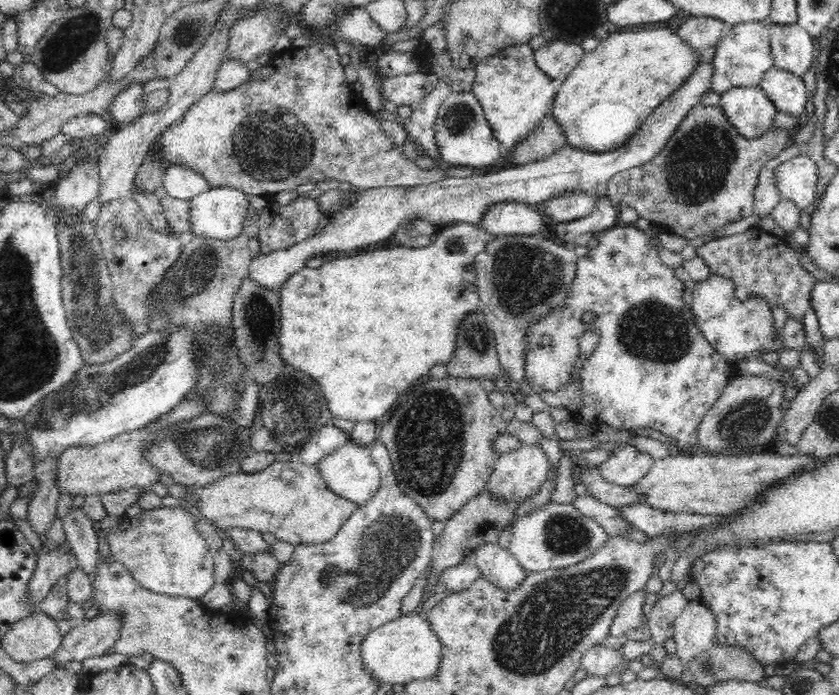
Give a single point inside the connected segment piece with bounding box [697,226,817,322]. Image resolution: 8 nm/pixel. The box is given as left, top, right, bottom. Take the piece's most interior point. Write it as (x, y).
(760, 264)

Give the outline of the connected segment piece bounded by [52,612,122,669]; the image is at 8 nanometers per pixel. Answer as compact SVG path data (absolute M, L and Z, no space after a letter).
M99 612L93 619L74 622L74 626L63 636L62 644L52 656L54 657L54 669L58 667L66 669L67 664L73 660L82 662L85 658L102 656L108 653L120 636L120 628L122 628L122 621L120 621L118 613L112 612Z

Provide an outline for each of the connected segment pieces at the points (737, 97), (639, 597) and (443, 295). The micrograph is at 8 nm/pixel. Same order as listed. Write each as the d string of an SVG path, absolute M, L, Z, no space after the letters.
M754 86L732 88L724 92L718 105L730 124L746 138L758 138L772 129L772 122L778 113L768 96Z
M642 588L642 590L638 590L638 592L634 592L634 594L628 596L620 604L613 623L609 628L608 636L612 636L612 638L618 637L644 624L642 621L642 607L645 604L646 593L648 592Z
M457 222L450 226L440 228L436 233L432 243L428 246L420 248L408 248L398 246L394 248L377 249L370 252L357 252L354 254L339 256L328 262L312 263L303 269L293 272L282 290L278 292L280 296L281 319L280 336L280 359L290 367L298 368L300 372L314 378L318 382L320 390L324 395L324 400L328 404L328 410L332 413L333 418L345 418L346 420L362 422L362 420L376 420L384 414L388 414L390 406L398 400L398 396L410 386L414 384L420 376L428 374L432 366L442 364L447 366L448 362L454 358L456 352L456 326L460 326L462 318L468 316L470 312L478 312L480 310L479 291L476 282L476 271L474 268L476 255L486 250L488 242L492 242L496 238L495 234L489 233L479 226Z

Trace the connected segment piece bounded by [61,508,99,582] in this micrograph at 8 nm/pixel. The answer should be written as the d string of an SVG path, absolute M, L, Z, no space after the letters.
M71 508L70 512L61 518L67 542L69 542L78 565L92 582L99 566L98 537L92 527L93 520L86 516L82 509Z

